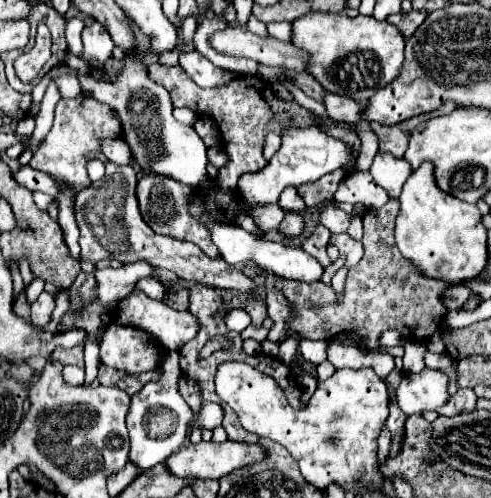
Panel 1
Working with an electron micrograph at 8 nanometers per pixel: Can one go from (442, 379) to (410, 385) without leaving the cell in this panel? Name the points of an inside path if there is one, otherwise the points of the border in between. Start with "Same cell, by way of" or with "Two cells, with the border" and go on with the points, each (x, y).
Same cell, by way of (426, 382)

